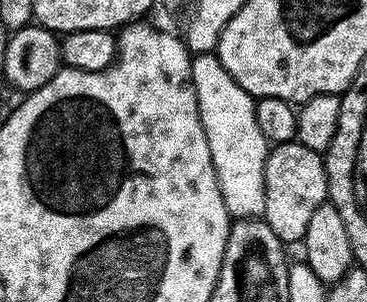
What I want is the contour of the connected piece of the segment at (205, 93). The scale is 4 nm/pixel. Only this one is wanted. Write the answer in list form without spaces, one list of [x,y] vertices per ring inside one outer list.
[[[213,52],[193,56],[192,82],[224,205],[234,219],[258,219],[266,208],[265,170],[271,145],[259,128],[256,99],[231,78]]]

